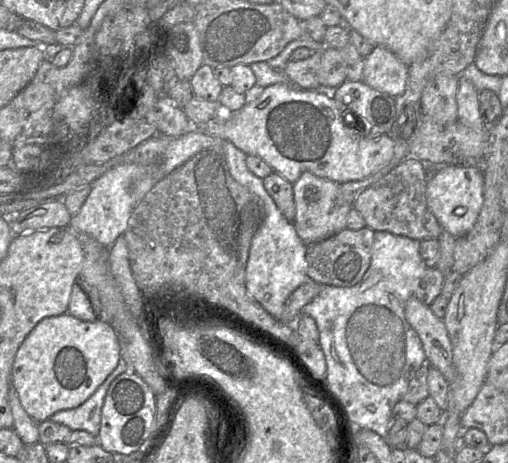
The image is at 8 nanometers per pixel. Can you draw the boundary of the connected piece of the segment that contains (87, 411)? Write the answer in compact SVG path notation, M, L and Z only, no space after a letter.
M120 358L116 368L85 402L76 408L58 411L51 415L49 420L63 424L72 431L87 431L97 438L101 422L101 409L107 390L112 381L126 370L127 363L124 359Z

